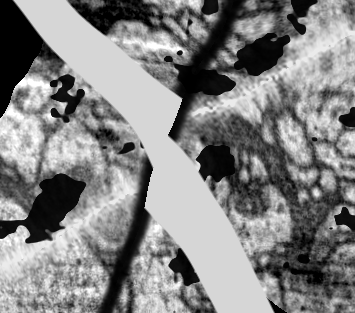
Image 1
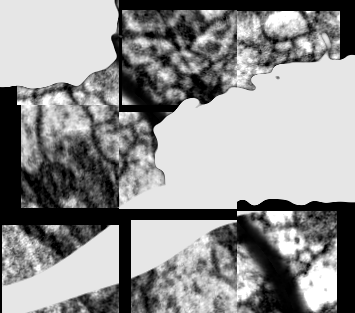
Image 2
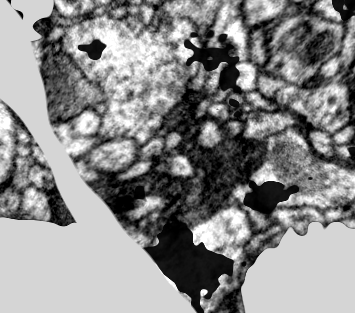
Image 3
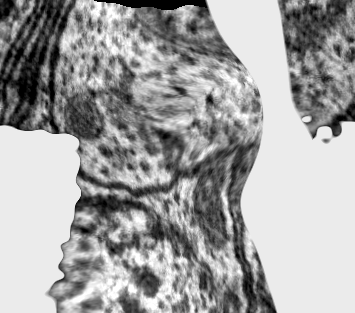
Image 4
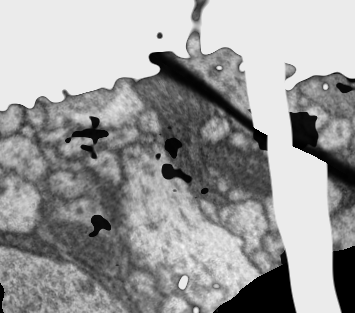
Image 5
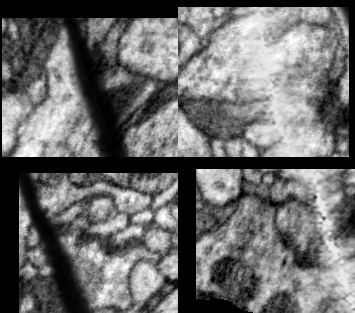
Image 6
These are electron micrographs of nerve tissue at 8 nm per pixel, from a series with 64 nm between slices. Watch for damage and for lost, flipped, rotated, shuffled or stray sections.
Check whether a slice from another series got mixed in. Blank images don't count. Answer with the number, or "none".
4

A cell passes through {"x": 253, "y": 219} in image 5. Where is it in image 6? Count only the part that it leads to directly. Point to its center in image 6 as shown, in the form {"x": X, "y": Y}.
{"x": 10, "y": 109}

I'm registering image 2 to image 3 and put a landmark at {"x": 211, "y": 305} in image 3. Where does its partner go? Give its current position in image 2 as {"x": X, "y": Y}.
{"x": 149, "y": 296}

